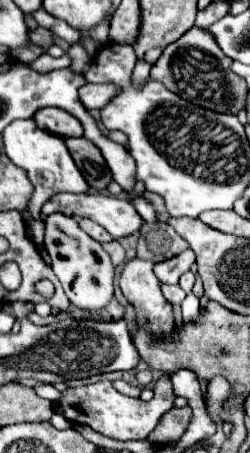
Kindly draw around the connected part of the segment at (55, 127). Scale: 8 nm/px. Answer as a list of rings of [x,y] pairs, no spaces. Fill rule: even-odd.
[[[46,107],[46,109],[38,109],[32,117],[36,121],[36,125],[40,129],[48,129],[54,135],[60,137],[82,137],[82,125],[76,117],[72,117],[70,113],[56,109],[56,107]]]

